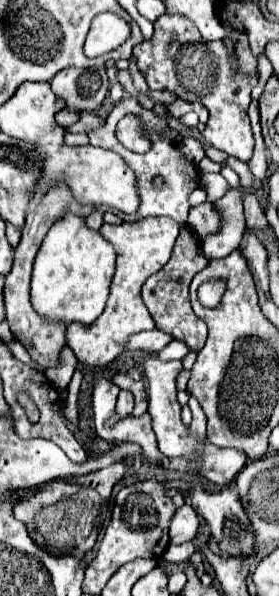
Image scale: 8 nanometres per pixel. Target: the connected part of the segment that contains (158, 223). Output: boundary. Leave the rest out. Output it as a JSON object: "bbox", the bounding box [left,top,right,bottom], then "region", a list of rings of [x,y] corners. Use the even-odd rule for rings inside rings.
{"bbox":[66,216,182,368],"region":[[[152,216],[136,220],[136,222],[124,222],[120,226],[104,224],[100,228],[102,236],[116,250],[116,268],[110,285],[106,310],[100,314],[100,318],[92,322],[90,328],[78,322],[72,322],[68,326],[68,332],[66,332],[68,346],[72,348],[78,362],[90,368],[104,368],[118,354],[122,354],[122,346],[132,334],[140,330],[152,330],[156,326],[154,318],[148,314],[148,308],[142,302],[140,288],[148,276],[156,274],[170,260],[172,246],[178,238],[180,228],[182,226],[170,218],[152,218]]]}

